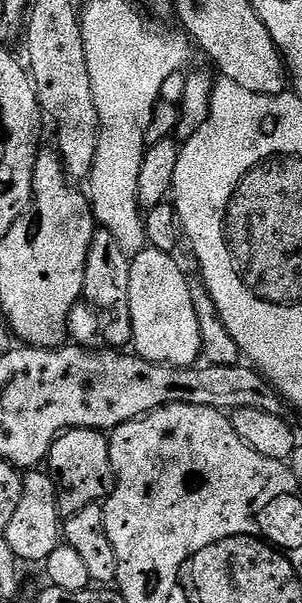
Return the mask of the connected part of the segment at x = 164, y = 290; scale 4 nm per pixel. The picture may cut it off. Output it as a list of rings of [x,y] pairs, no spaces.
[[[148,246],[131,260],[129,301],[134,354],[166,367],[190,367],[202,356],[201,329],[190,296],[189,275],[179,268],[174,254]]]

